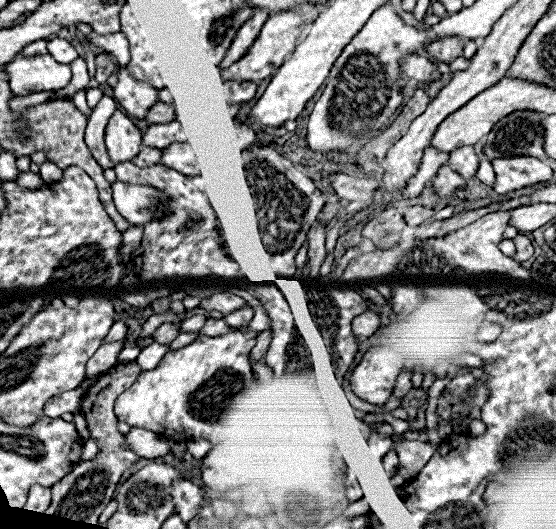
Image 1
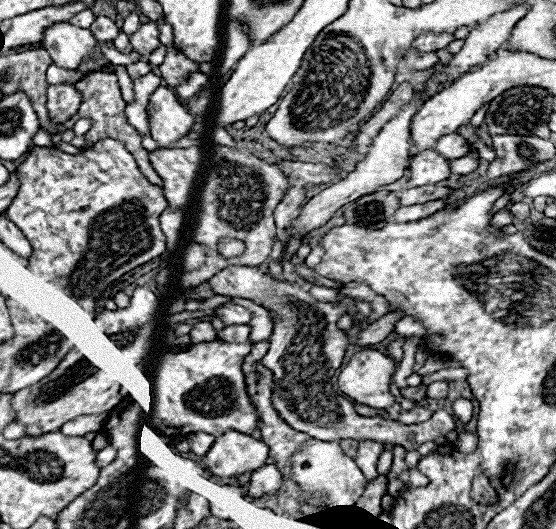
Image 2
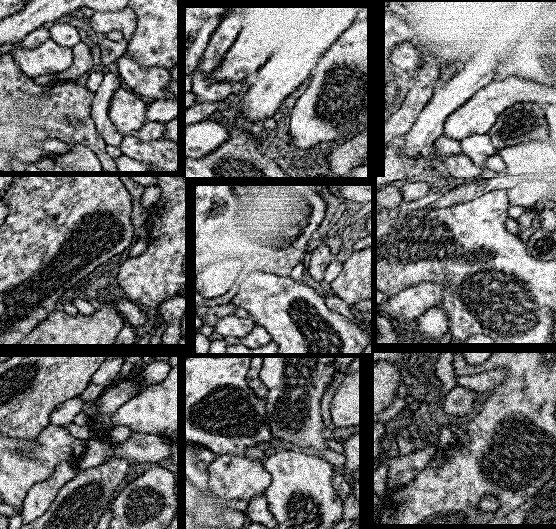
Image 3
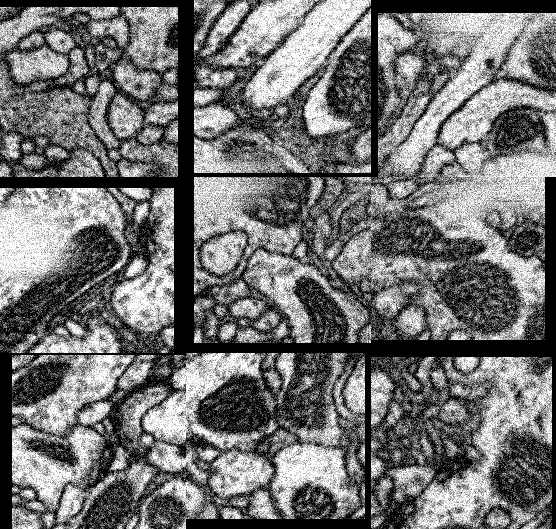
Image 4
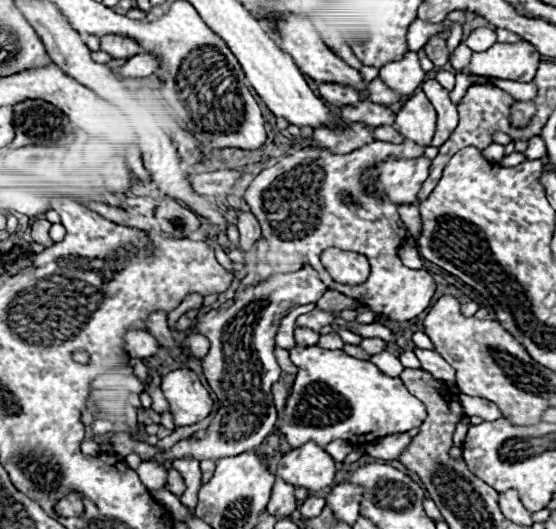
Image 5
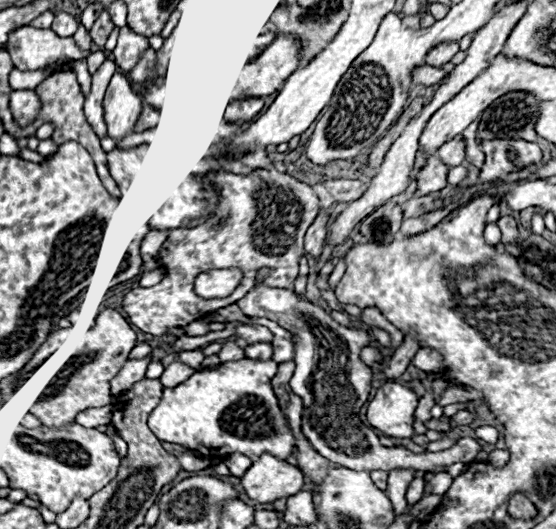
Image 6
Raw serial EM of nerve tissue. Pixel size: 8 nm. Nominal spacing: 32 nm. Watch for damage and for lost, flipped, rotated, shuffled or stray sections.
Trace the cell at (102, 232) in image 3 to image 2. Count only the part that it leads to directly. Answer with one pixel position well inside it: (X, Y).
(82, 216)

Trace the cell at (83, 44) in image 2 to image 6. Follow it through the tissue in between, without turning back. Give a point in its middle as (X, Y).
(29, 49)

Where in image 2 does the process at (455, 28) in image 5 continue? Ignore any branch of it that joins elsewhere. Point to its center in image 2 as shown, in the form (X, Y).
(132, 23)

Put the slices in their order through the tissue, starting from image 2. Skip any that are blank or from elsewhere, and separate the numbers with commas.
2, 6, 5, 1, 4, 3

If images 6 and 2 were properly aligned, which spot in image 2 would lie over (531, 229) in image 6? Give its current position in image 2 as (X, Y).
(545, 213)

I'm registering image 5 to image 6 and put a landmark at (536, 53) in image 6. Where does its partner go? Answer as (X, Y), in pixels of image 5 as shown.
(11, 60)

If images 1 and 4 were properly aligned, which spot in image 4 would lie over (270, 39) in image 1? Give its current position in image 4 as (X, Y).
(253, 31)

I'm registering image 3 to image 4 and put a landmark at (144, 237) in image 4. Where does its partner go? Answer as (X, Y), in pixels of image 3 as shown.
(151, 222)

